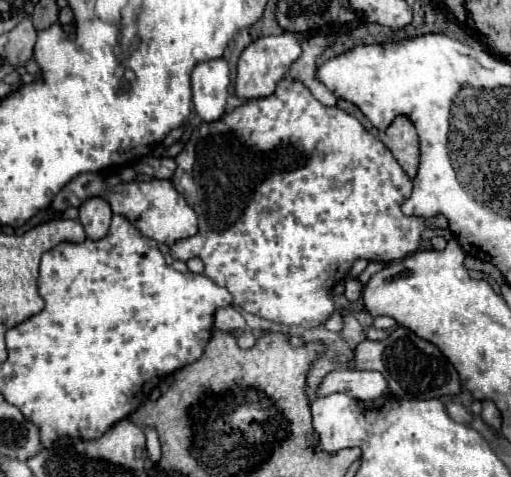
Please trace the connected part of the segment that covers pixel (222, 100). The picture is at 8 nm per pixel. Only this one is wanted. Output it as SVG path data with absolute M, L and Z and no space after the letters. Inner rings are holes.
M213 59L199 63L191 77L193 105L203 121L217 121L225 113L227 87L229 87L229 67L225 59Z

